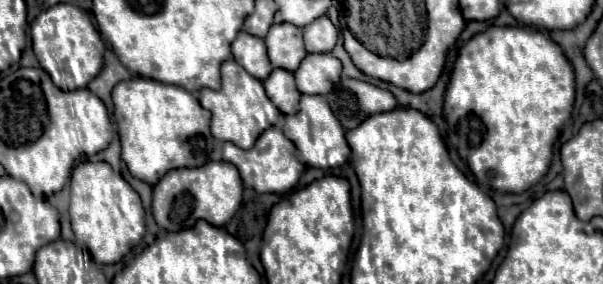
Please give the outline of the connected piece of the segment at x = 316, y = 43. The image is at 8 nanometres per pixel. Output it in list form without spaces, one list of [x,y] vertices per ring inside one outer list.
[[[328,16],[316,18],[304,28],[304,42],[308,52],[330,52],[336,46],[338,30]]]

